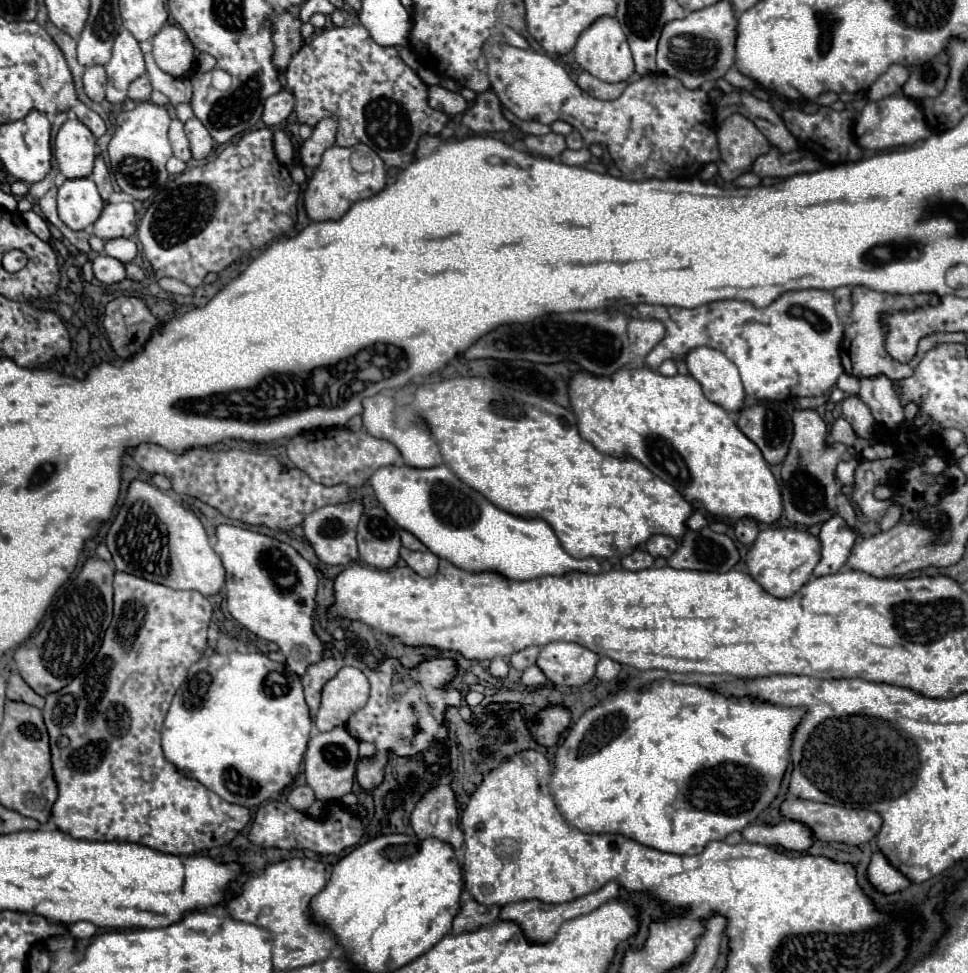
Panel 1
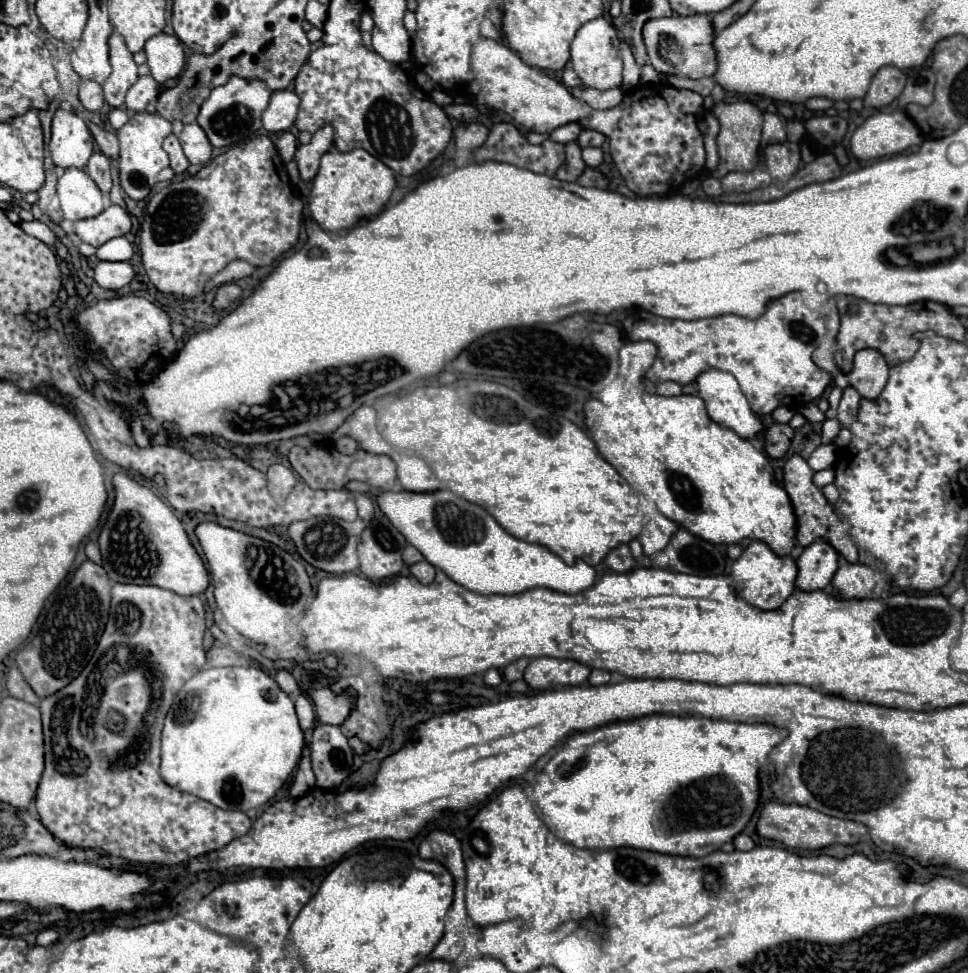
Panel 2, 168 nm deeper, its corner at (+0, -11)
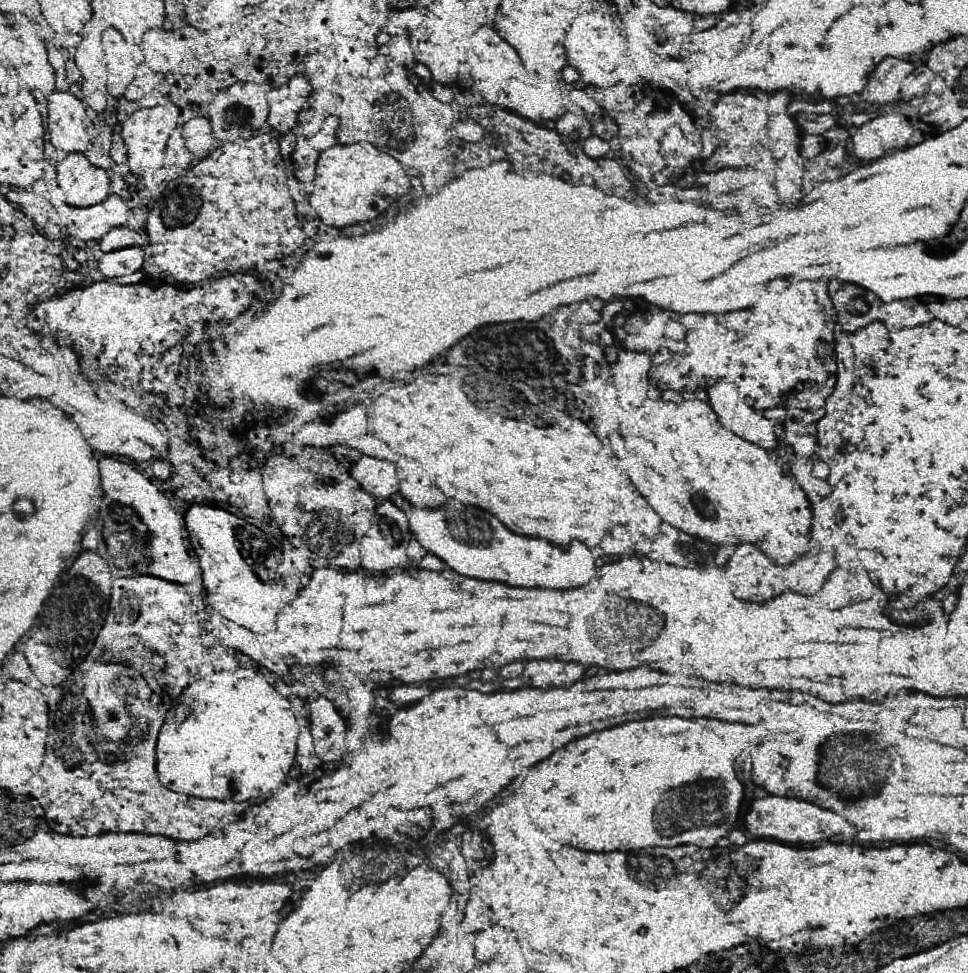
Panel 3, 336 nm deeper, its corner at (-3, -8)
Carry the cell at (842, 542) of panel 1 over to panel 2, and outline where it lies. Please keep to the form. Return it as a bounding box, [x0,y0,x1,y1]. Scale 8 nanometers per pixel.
[796,540,838,590]

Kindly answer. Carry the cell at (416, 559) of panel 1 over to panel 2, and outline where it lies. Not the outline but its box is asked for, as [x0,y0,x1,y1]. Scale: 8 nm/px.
[410,562,436,584]

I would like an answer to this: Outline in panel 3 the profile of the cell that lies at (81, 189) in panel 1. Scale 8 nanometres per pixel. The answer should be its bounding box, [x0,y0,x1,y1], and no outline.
[57,153,109,207]

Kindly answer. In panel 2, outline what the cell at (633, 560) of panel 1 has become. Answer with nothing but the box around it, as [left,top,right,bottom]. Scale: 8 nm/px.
[606,544,636,574]

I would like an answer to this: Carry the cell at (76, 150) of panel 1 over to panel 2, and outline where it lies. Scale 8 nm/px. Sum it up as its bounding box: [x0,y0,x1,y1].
[48,110,94,170]

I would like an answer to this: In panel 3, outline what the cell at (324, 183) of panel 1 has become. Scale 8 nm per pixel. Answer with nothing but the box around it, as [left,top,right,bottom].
[311,143,411,227]

